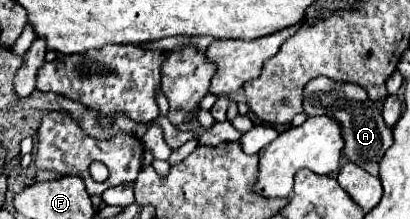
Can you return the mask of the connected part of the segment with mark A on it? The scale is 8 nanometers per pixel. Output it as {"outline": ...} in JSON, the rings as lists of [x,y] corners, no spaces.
{"outline":[[[324,76],[312,80],[304,92],[304,112],[308,116],[324,114],[336,120],[342,128],[344,152],[348,160],[364,168],[368,174],[378,176],[378,164],[392,144],[392,130],[384,124],[380,110],[362,88],[358,88],[356,84],[338,84],[334,80],[326,80]]]}

